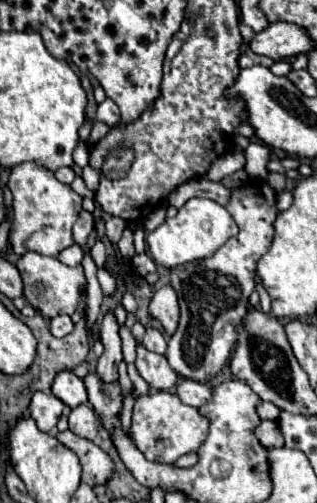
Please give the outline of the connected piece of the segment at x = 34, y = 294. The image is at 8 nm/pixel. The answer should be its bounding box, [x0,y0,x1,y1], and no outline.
[17,254,87,318]

